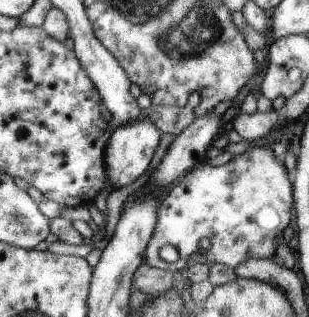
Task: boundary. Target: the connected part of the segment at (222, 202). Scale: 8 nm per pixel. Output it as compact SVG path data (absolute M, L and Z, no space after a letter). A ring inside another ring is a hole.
M271 144L265 146L251 145L243 154L235 155L229 162L213 166L203 162L185 173L183 180L167 194L161 201L156 232L149 240L148 250L145 251L146 263L149 266L166 271L180 271L187 265L191 254L206 253L210 261L223 263L225 266L237 268L239 264L252 258L267 259L275 254L277 238L283 234L287 226L291 226L293 214L293 197L291 196L291 182L285 170L285 164L277 162L273 154L267 150ZM209 238L213 248L203 251L199 242ZM163 246L175 246L180 254L179 260L168 263L164 261L159 252Z

